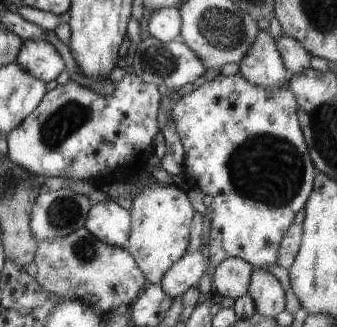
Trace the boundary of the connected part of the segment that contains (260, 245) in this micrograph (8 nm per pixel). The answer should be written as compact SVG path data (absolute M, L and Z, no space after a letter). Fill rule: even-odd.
M239 73L233 76L218 74L210 82L205 81L199 88L181 96L171 109L171 122L183 146L182 168L204 195L212 196L206 207L210 224L207 256L212 270L229 257L241 258L255 269L276 265L280 241L290 228L293 216L306 204L317 172L296 111L296 96L288 86L277 90L261 88Z

